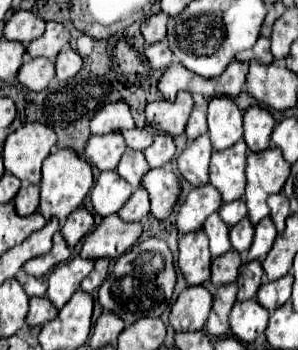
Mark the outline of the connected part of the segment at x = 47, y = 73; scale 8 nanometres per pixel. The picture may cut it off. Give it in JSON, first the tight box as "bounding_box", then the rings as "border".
{"bounding_box":[17,59,55,91],"border":[[[27,59],[17,73],[17,81],[29,91],[47,89],[49,81],[55,77],[55,63],[47,59]]]}

